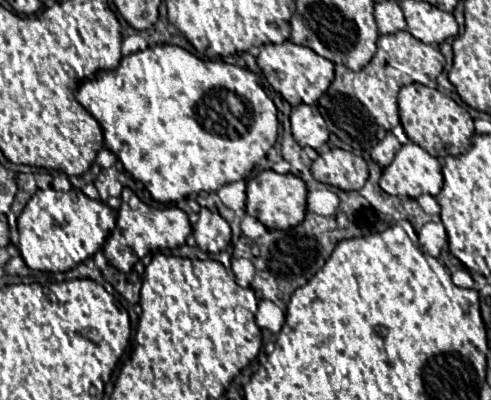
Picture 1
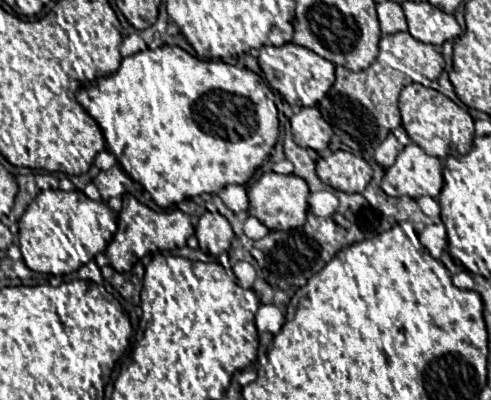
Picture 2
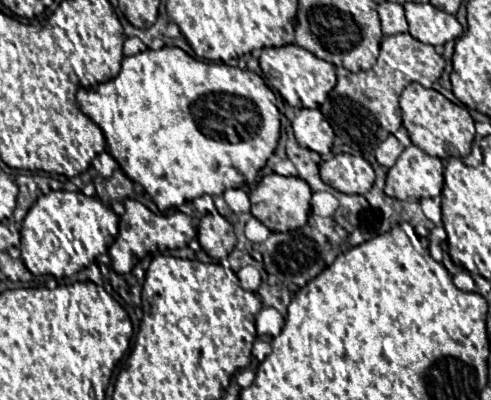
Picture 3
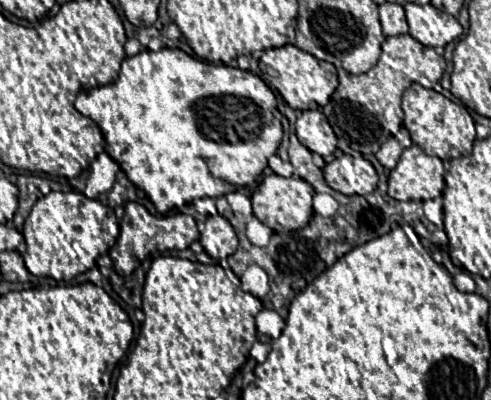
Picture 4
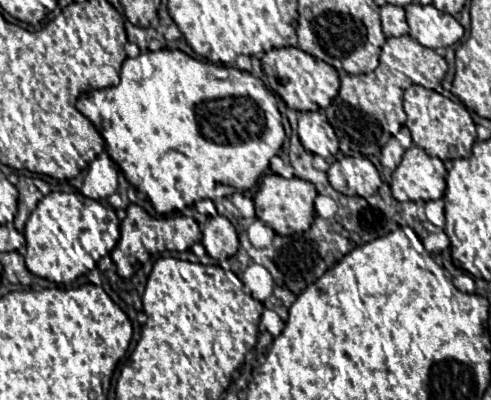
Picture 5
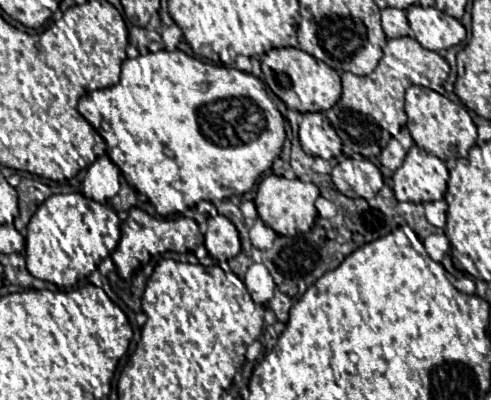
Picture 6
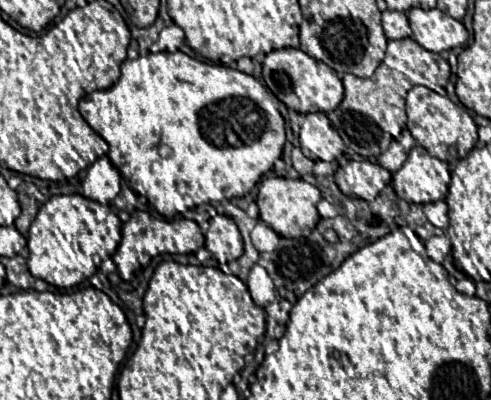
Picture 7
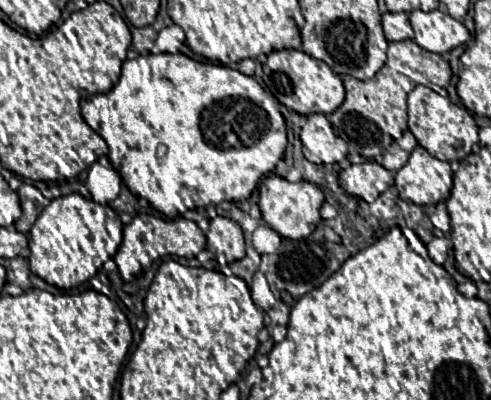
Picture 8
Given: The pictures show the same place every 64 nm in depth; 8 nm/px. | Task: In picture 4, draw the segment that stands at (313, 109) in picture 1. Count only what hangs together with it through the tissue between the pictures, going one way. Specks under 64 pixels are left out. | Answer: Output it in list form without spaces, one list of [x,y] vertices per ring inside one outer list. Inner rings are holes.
[[[306,110],[298,114],[296,136],[310,152],[328,158],[336,150],[336,134],[320,110]]]

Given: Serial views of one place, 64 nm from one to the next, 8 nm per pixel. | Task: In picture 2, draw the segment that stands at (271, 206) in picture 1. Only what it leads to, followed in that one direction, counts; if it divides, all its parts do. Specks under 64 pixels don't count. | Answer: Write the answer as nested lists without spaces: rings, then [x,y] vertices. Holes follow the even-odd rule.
[[[266,172],[260,176],[260,180],[256,180],[250,188],[248,188],[248,198],[250,198],[250,216],[256,216],[266,228],[270,230],[292,230],[292,228],[300,228],[306,220],[308,214],[308,184],[294,176],[282,176],[276,172]]]

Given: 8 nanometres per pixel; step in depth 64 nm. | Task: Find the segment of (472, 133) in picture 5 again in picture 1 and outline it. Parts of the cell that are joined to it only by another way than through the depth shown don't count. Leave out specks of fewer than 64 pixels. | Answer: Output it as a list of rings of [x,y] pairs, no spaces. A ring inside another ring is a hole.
[[[414,82],[398,92],[398,110],[406,136],[414,144],[424,148],[428,154],[436,158],[446,158],[446,156],[464,154],[470,148],[470,138],[474,134],[472,116],[464,106],[456,104],[450,96]]]

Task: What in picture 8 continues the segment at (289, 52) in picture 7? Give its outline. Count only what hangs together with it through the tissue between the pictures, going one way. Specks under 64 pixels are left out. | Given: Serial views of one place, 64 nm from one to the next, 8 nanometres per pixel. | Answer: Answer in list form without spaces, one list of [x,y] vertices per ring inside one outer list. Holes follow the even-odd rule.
[[[278,50],[264,64],[264,84],[288,108],[298,114],[332,114],[344,102],[342,78],[328,64],[314,60],[302,50]]]

